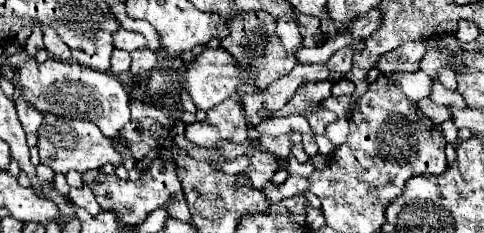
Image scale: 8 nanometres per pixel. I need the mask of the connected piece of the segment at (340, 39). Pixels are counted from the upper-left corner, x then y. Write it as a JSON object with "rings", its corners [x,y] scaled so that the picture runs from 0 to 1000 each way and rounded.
{"rings":[[[721,133],[696,146],[692,159],[676,167],[663,197],[628,206],[620,202],[610,240],[618,270],[655,270],[669,275],[698,215],[719,197],[727,172]]]}

